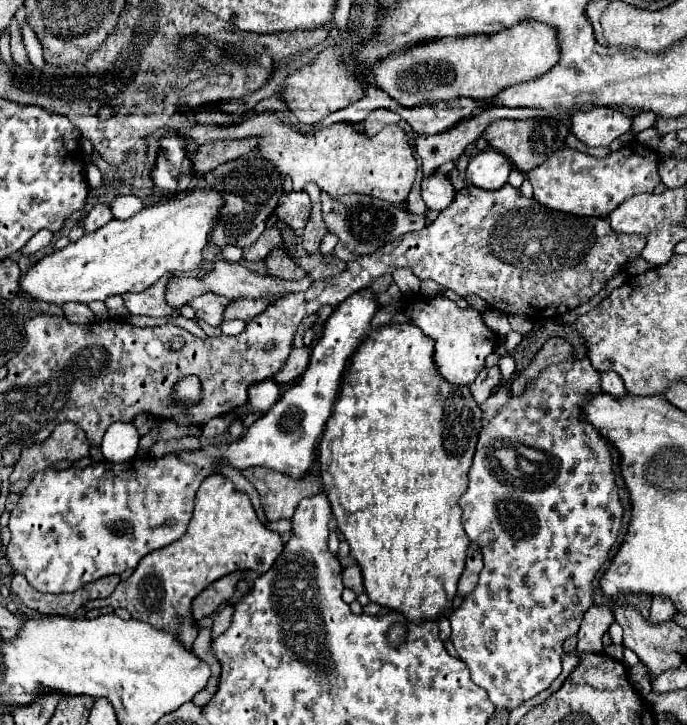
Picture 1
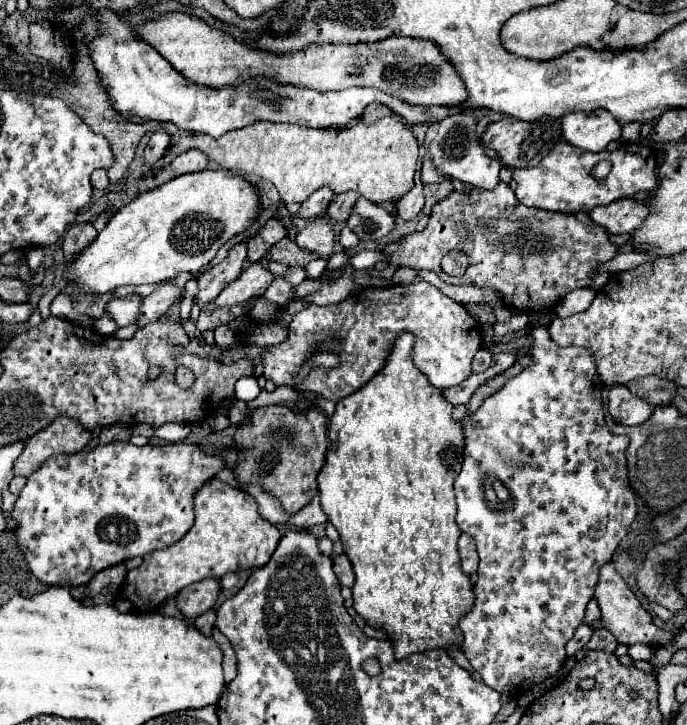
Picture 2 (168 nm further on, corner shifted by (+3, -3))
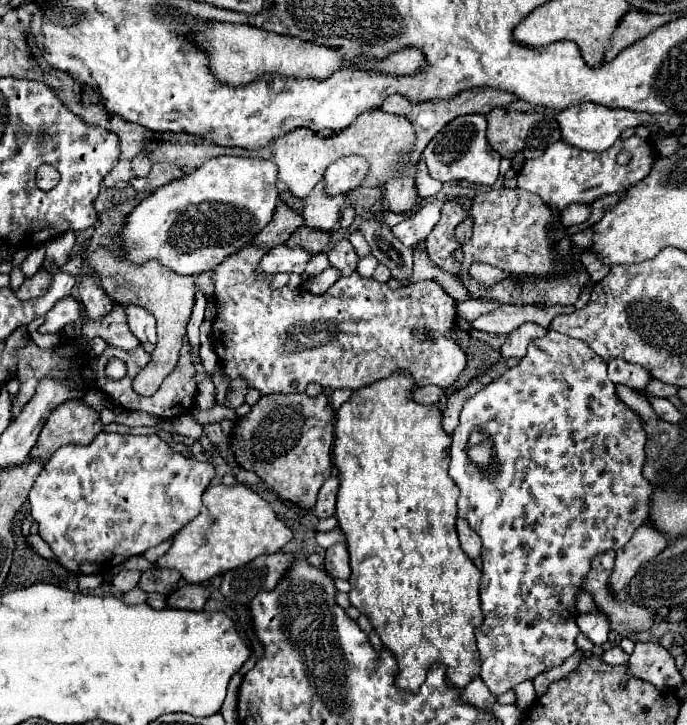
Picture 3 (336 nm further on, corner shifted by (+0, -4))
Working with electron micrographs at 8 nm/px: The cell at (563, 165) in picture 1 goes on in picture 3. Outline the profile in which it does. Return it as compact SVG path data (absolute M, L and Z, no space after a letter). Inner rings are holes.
M633 135L629 139L617 139L615 145L603 153L583 151L577 147L571 147L565 141L557 141L551 147L547 147L547 151L541 157L529 159L523 165L523 169L517 175L517 187L539 195L543 199L543 203L557 207L557 209L565 209L571 203L589 205L603 195L619 193L619 191L625 191L627 187L639 183L651 171L653 163L655 163L655 151L653 151L651 143L637 135ZM619 151L633 153L633 159L629 165L619 165L615 161Z

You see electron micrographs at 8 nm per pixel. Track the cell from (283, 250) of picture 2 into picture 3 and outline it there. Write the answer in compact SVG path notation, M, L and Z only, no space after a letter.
M299 227L287 241L289 247L307 247L311 253L321 253L331 243L331 231L319 231L315 227Z

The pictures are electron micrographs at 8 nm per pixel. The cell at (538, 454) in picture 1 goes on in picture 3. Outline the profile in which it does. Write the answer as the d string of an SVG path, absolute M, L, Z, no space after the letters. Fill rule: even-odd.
M551 329L547 331L545 337L535 339L531 343L531 347L527 349L527 355L523 359L519 359L519 363L515 367L507 369L499 379L491 381L487 387L483 387L479 393L475 393L471 399L467 399L467 403L463 405L459 425L451 433L449 477L461 489L461 497L457 501L459 515L463 519L467 519L471 529L477 531L477 535L483 539L483 549L481 549L483 565L481 565L481 585L479 585L483 625L477 629L477 645L479 645L479 651L481 651L481 679L493 695L501 695L501 693L513 689L515 685L519 685L521 681L535 679L535 675L539 675L539 673L543 673L551 667L561 665L569 655L573 655L577 651L575 637L579 633L579 627L575 623L575 615L577 615L575 597L581 589L583 573L589 571L591 559L597 553L603 553L607 549L613 549L613 551L621 549L631 539L631 535L637 531L637 527L641 527L647 519L649 497L651 497L653 487L641 475L641 467L643 467L643 459L645 459L643 445L645 445L643 421L635 411L631 411L617 397L615 385L607 377L607 363L599 355L589 351L587 343L583 343L579 339L573 339L569 335L563 335L563 333L551 331ZM475 427L481 429L491 439L491 445L493 445L491 447L493 457L491 457L491 463L487 467L477 465L467 455L469 435Z

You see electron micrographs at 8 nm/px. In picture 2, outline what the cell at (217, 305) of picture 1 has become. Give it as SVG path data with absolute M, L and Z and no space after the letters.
M252 264L250 268L242 270L242 276L238 280L234 280L232 284L228 284L218 298L214 298L212 302L208 302L204 306L206 312L212 312L216 308L230 308L230 306L238 306L244 304L256 296L262 296L266 292L266 288L272 284L272 274L260 266L260 264Z

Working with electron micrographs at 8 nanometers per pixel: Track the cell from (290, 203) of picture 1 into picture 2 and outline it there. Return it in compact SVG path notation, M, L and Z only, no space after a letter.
M318 190L316 194L312 194L308 200L304 200L300 204L296 216L302 218L302 220L312 220L312 218L320 216L326 210L330 200L332 200L332 192L330 190Z

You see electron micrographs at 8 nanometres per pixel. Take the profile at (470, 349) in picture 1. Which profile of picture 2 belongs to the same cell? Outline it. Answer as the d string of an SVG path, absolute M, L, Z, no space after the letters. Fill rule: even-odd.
M424 280L406 286L366 288L360 294L354 294L354 298L332 306L310 304L294 316L288 332L288 342L270 346L270 350L262 356L264 376L276 386L286 384L296 390L312 390L334 402L364 386L382 368L390 344L400 332L412 332L416 336L416 346L412 352L414 364L422 370L430 384L440 390L464 382L472 374L470 362L474 354L482 348L482 326L478 320L467 312L464 305L450 300L436 286ZM326 336L342 338L340 366L312 368L308 378L302 384L296 384L292 376L314 356L314 352L318 352L318 344Z

